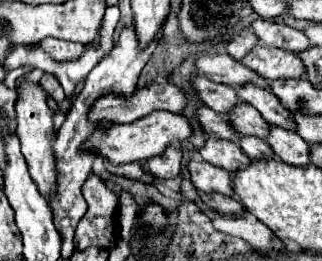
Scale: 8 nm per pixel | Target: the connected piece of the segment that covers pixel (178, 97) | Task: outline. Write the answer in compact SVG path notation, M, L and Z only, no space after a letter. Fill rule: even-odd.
M155 81L143 89L137 89L131 97L123 99L119 95L103 95L101 99L97 99L91 107L91 117L89 119L107 119L107 121L113 121L113 123L133 123L153 111L171 111L171 113L181 113L187 105L187 95L177 87L173 85L171 81Z

